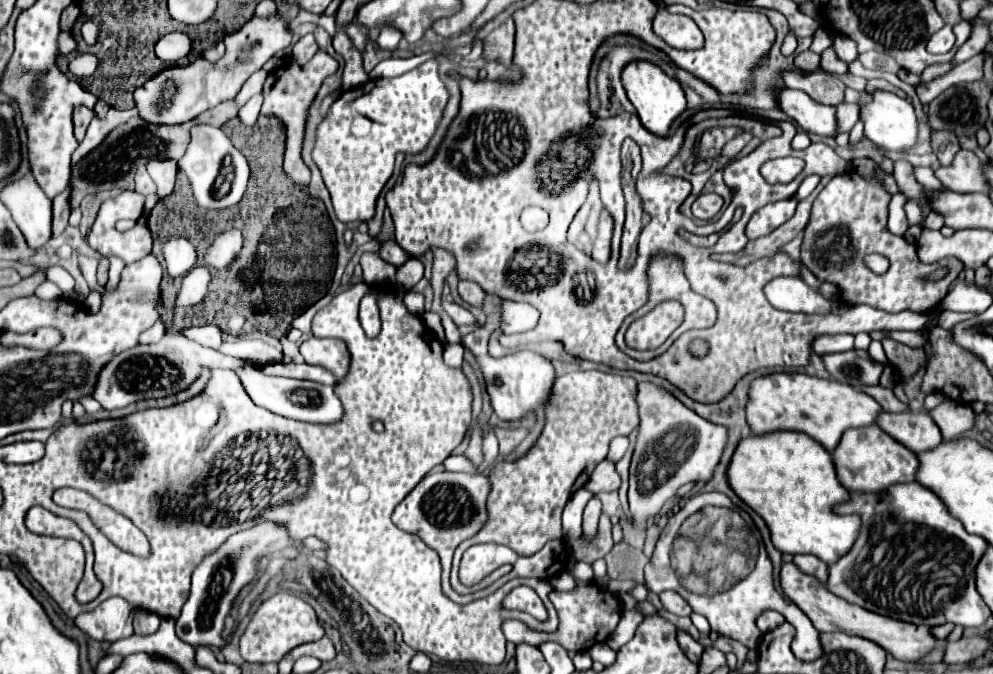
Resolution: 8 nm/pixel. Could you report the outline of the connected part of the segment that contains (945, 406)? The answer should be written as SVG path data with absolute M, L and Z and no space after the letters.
M953 400L939 404L937 408L933 408L929 412L929 416L939 426L945 442L951 442L951 440L963 436L963 432L967 432L975 422L973 408L967 404L961 404L961 402L953 402Z

